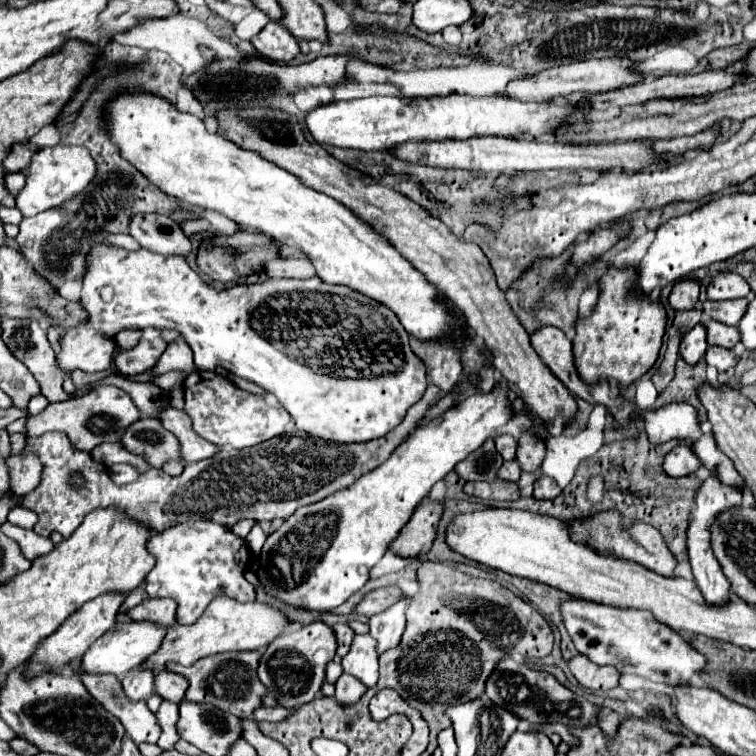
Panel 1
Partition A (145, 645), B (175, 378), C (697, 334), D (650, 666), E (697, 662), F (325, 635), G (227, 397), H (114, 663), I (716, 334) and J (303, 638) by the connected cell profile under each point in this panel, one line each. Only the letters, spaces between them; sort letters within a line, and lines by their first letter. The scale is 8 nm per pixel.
A H
B
C
D E
F J
G
I

